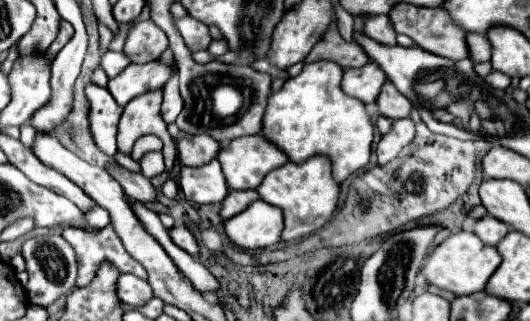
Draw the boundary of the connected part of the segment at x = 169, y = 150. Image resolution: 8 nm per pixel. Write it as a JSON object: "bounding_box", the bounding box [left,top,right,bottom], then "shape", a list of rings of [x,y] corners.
{"bounding_box":[117,88,177,172],"shape":[[[163,88],[141,94],[125,106],[125,112],[119,122],[117,148],[123,154],[131,154],[131,148],[137,140],[137,134],[155,134],[163,140],[163,157],[165,171],[171,172],[177,156],[177,148],[171,134],[167,132],[167,124],[161,118],[161,100]]]}

